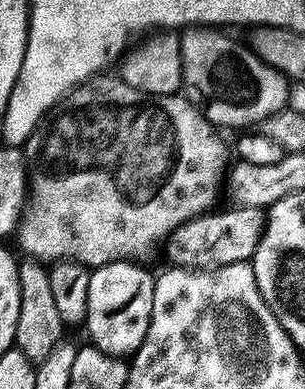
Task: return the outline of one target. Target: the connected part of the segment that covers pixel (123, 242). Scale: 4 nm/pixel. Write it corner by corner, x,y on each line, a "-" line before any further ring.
99,77
94,80
93,85
76,90
70,103
71,108
61,112
59,120
51,127
51,136
48,137
47,144
43,147
43,160
36,167
34,164
33,167
29,185
29,206
26,208
17,232
17,240
19,239
20,245
27,250
26,254
30,258
40,261
76,259
78,263
84,263
89,269
104,267
106,263
127,261
135,257
138,251
143,251
157,242
158,239
159,242
164,240
173,229
181,226
188,219
202,215
208,210
207,199
214,195
218,183
220,186
229,158
227,159
227,151
223,148
222,141
215,136
216,130
212,124
208,123
203,112
198,107
194,107
182,94
148,94
118,78

